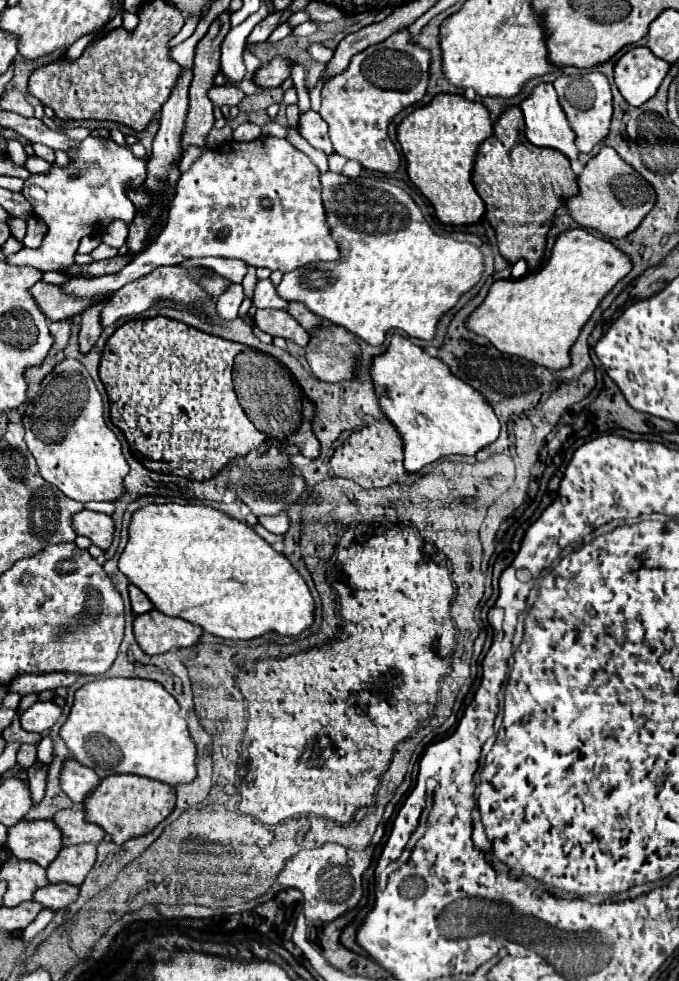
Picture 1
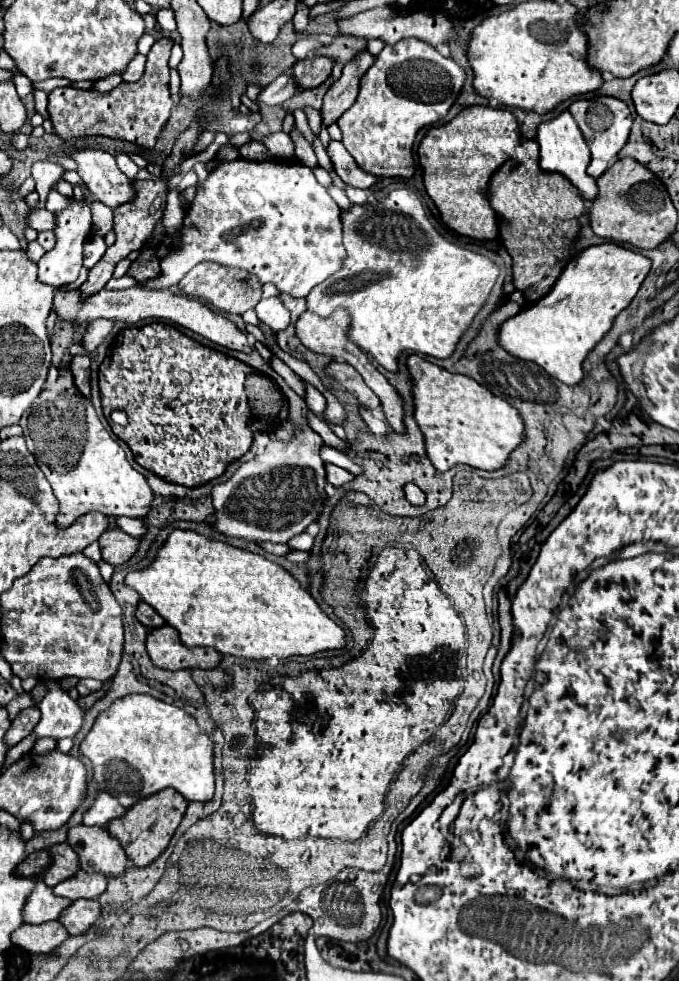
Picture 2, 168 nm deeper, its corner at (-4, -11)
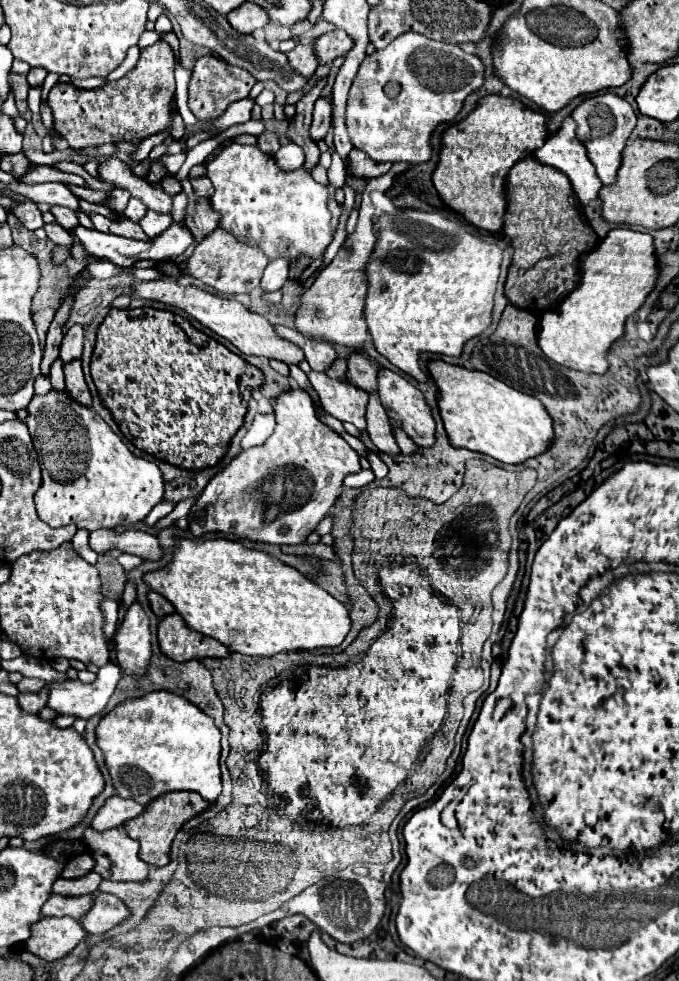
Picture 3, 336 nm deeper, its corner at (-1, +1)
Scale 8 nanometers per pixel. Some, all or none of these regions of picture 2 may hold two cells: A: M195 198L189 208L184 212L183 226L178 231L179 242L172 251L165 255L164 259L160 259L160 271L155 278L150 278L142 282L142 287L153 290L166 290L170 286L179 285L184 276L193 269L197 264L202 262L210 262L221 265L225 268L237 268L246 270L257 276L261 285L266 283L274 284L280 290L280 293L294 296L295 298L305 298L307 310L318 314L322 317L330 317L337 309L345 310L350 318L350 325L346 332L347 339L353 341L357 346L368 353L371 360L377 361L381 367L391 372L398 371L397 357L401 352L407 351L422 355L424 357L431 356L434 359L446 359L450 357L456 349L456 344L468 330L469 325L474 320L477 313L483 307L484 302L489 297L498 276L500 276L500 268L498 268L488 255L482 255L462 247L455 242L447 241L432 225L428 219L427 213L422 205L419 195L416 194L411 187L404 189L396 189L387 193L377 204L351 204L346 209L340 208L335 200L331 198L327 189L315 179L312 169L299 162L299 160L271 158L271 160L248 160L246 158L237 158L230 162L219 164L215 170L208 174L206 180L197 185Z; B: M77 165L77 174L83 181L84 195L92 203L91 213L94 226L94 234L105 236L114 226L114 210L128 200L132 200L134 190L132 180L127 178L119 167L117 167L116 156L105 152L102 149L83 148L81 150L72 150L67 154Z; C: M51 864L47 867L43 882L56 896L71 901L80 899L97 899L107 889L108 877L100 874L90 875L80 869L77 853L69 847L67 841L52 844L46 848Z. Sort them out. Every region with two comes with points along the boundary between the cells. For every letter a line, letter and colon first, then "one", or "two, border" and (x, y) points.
A: two, border (341, 208), (341, 243), (345, 251), (343, 264), (314, 286), (305, 297)
B: two, border (84, 188), (87, 188), (113, 211)
C: two, border (80, 870), (70, 878), (63, 879), (51, 888)

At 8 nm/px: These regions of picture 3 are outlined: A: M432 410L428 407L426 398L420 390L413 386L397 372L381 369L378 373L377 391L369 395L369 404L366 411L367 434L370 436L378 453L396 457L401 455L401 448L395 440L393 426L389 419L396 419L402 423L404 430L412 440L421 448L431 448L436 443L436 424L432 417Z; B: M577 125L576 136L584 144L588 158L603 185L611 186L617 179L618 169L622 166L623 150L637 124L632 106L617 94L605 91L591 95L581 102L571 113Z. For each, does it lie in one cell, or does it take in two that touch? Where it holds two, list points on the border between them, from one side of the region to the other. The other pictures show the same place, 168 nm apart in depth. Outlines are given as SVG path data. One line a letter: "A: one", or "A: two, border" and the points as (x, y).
A: two, border (377, 391), (381, 406), (389, 418)
B: one

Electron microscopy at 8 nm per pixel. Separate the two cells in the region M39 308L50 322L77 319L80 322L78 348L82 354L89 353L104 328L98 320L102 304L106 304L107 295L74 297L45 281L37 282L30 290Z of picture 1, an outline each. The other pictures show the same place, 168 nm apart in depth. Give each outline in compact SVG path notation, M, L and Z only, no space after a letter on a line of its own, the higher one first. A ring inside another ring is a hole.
M45 281L37 282L30 290L39 308L50 322L77 319L92 305L102 303L107 295L88 297L74 297L60 289L58 285L51 285Z
M106 300L102 303L92 305L78 318L80 329L78 335L78 348L82 354L89 353L104 328L101 328L101 323L98 320L98 315L101 314L102 304L106 304Z

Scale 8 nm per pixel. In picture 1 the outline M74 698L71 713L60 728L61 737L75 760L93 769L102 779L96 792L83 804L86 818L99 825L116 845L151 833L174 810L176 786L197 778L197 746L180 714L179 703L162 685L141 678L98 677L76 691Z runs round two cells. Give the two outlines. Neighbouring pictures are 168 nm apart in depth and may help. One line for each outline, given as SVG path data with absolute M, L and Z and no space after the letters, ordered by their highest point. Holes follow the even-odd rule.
M102 678L75 693L71 713L60 728L67 748L79 763L101 779L111 775L137 775L169 785L192 783L197 778L197 746L175 697L149 679Z
M111 775L105 777L83 804L85 816L99 825L109 840L123 845L151 833L176 806L176 786L137 775Z

